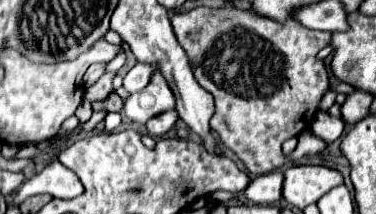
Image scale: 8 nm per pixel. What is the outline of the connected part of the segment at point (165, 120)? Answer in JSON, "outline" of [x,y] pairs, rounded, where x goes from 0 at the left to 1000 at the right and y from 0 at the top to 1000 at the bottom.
{"outline":[[[460,509],[455,519],[434,519],[428,537],[412,537],[407,556],[396,556],[391,612],[396,612],[402,640],[428,640],[460,593],[465,565],[471,565],[471,519],[460,519]]]}

